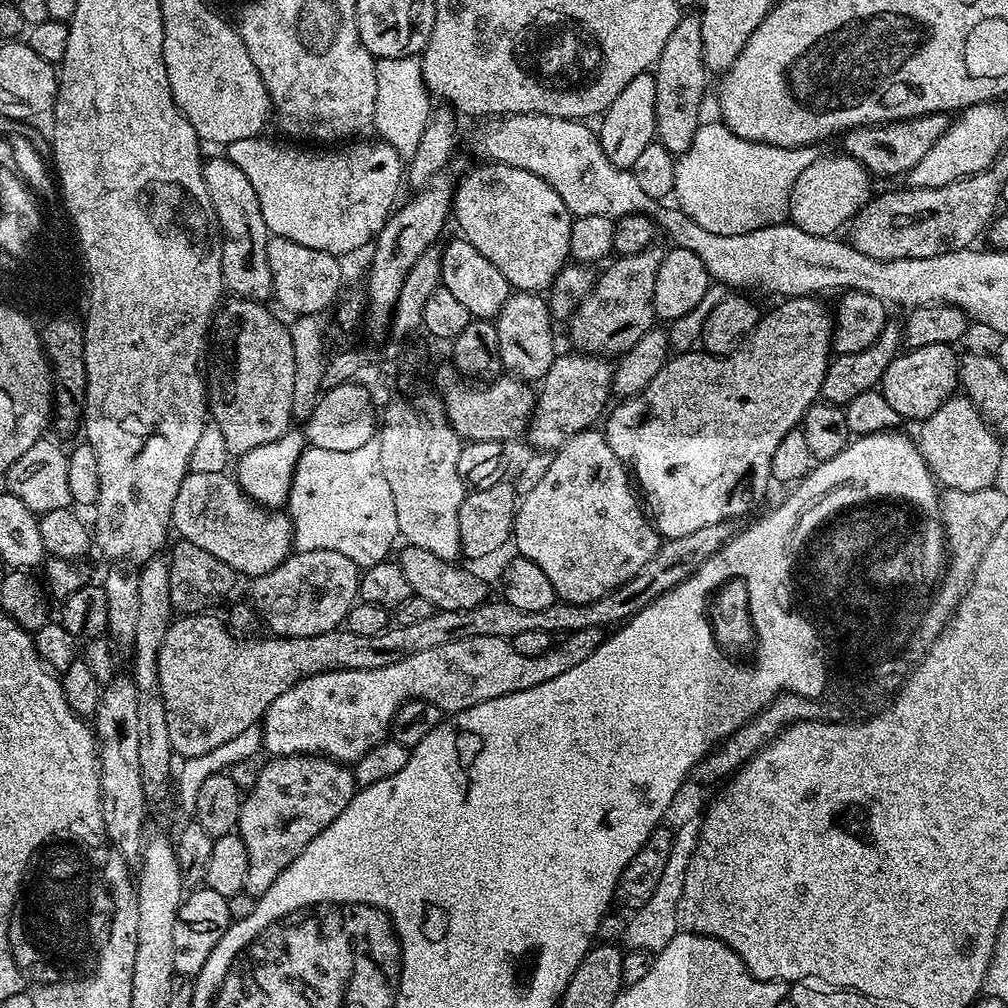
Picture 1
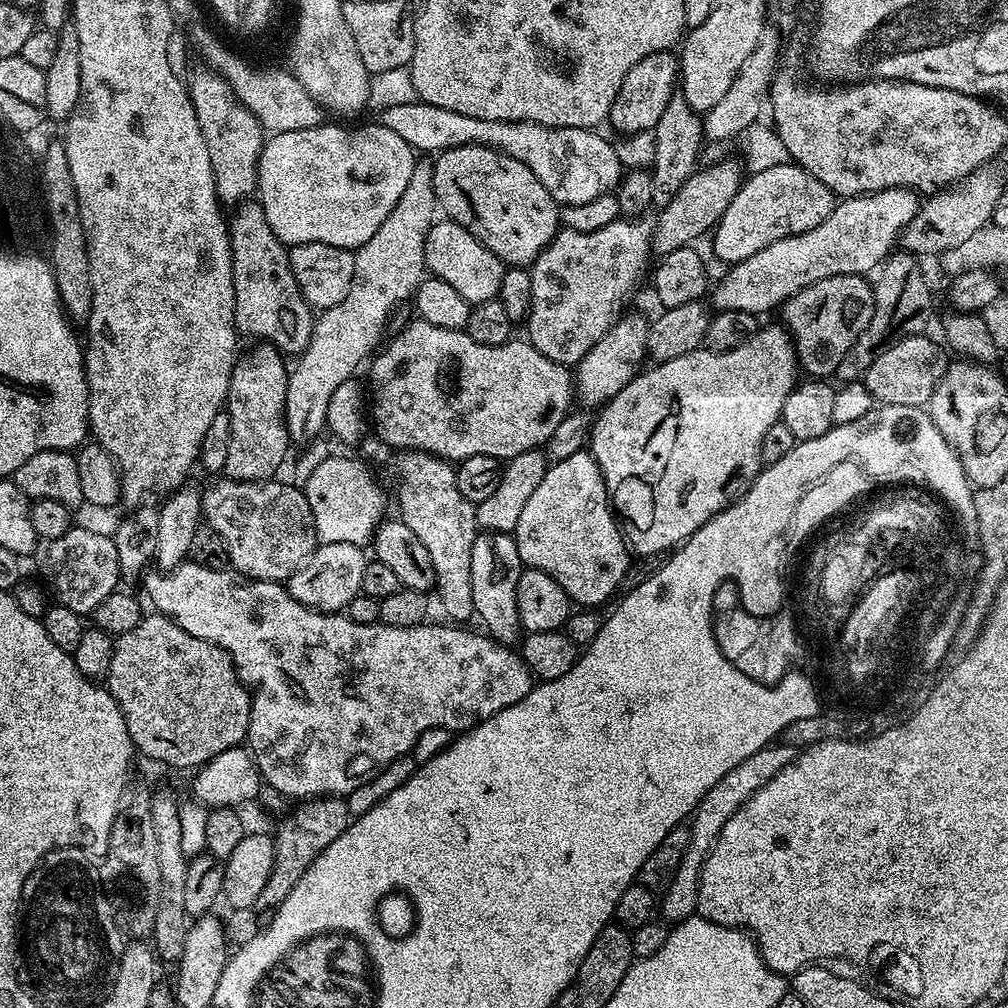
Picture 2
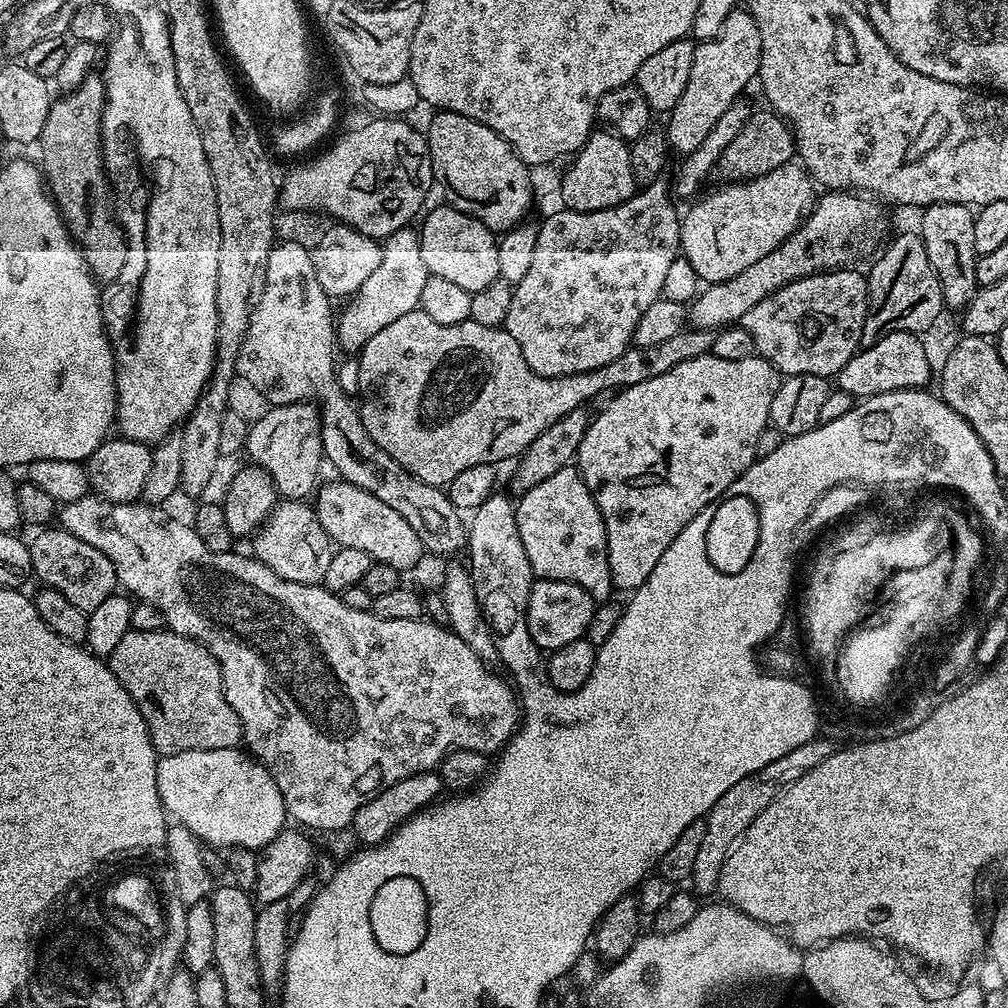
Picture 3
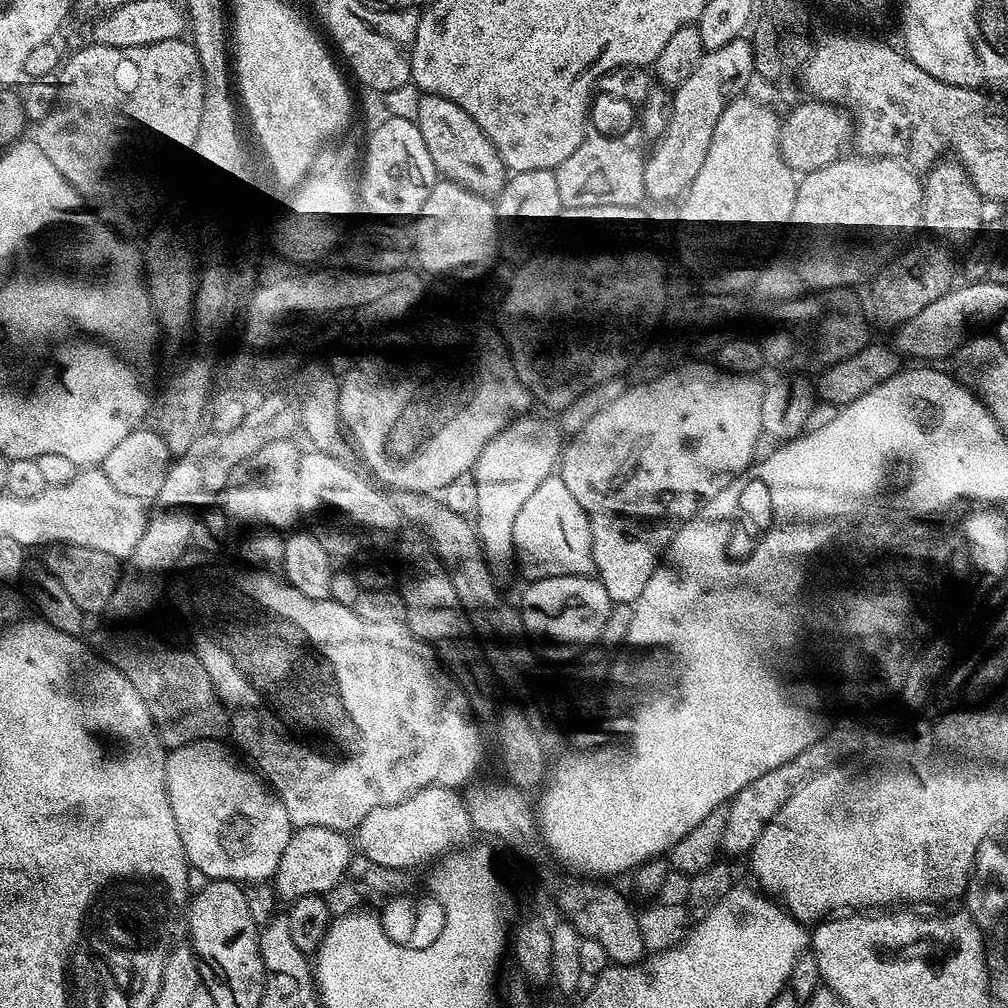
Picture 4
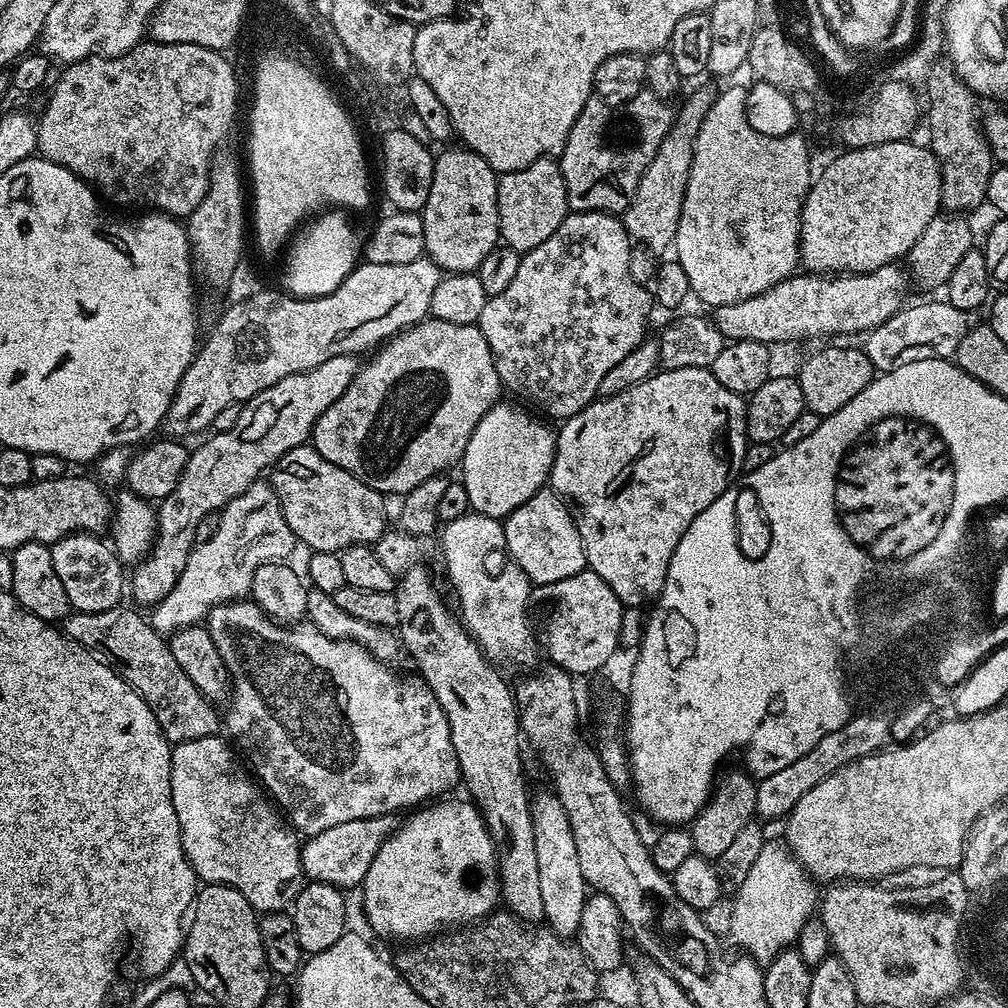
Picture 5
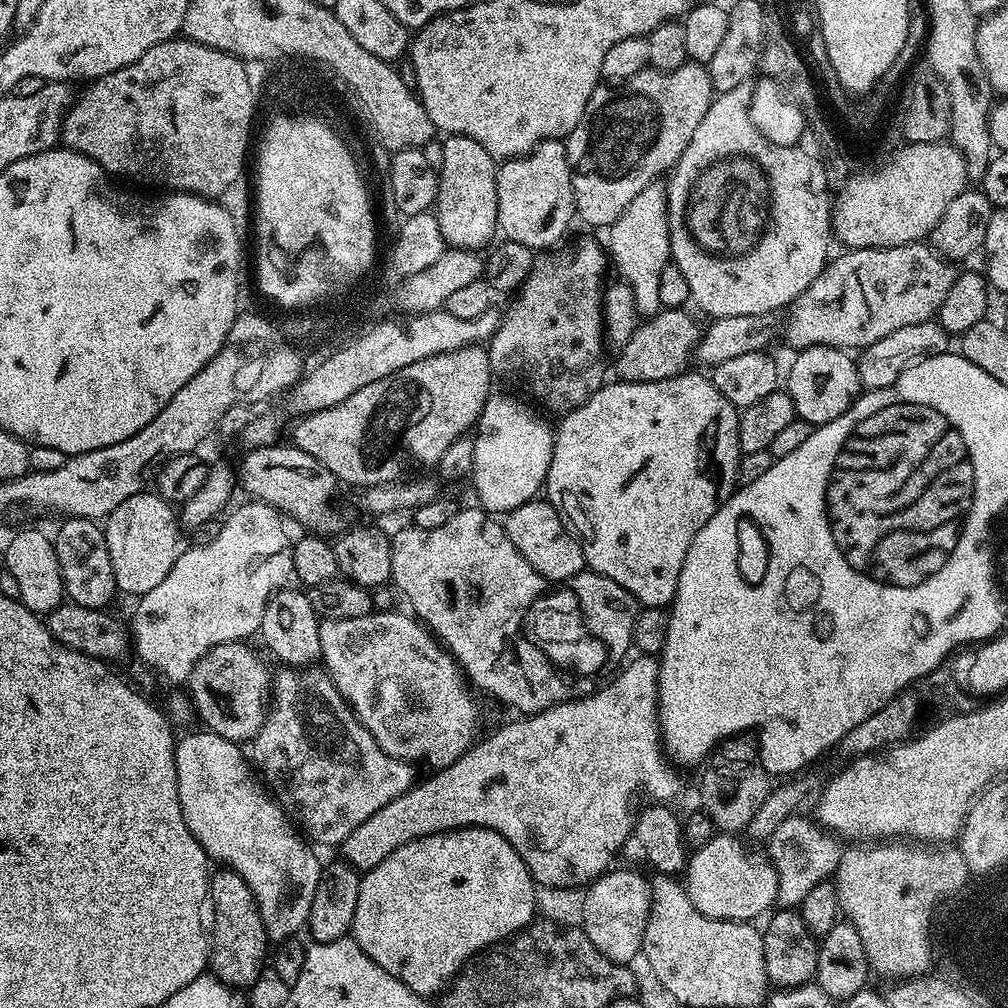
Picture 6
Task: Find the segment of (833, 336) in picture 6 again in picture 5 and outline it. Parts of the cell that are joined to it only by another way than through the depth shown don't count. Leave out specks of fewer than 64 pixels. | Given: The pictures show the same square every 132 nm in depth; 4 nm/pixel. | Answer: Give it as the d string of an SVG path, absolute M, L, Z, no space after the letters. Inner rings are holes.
M899 263L887 264L876 272L800 275L793 274L787 280L770 286L770 290L754 298L746 298L742 302L730 302L726 306L715 308L714 323L725 341L753 340L769 346L777 346L776 344L784 344L787 340L808 340L811 336L848 336L851 332L867 334L882 322L886 322L886 318L890 318L905 307L909 299L907 296L910 276Z

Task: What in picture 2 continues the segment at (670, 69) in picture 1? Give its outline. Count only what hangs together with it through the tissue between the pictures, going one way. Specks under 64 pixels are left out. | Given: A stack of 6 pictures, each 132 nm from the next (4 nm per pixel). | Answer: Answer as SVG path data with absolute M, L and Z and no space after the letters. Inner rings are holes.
M677 94L670 98L670 106L666 106L666 114L658 118L655 126L654 162L652 163L652 181L654 182L653 205L663 206L682 190L682 182L698 171L700 147L706 144L704 122L699 112L693 112L683 95Z

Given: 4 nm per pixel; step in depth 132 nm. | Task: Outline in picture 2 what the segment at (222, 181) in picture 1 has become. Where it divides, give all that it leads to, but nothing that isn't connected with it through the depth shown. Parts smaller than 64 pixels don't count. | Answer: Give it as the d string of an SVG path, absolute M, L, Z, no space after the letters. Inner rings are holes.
M249 198L235 209L230 216L230 235L232 237L232 285L236 299L236 331L241 337L253 336L253 341L263 342L277 348L281 354L299 354L308 349L312 337L314 309L304 300L298 282L288 261L289 249L270 230L262 206Z

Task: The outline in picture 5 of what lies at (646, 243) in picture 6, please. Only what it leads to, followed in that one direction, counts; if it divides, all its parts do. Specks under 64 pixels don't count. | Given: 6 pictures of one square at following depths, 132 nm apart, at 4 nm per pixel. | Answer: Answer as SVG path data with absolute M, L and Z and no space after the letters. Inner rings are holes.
M704 88L689 94L688 101L675 113L663 142L658 146L658 154L654 154L650 166L646 166L630 206L622 213L624 228L633 241L645 240L656 252L662 251L667 244L669 247L675 241L698 130L713 101L713 93L708 93Z

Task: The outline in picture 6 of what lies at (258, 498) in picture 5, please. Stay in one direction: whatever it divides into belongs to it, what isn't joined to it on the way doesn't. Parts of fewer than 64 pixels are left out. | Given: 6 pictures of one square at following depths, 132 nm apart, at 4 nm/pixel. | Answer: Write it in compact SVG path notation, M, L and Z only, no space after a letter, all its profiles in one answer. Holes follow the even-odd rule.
M248 502L241 508L233 507L220 526L218 538L206 546L188 546L179 553L173 568L154 590L135 601L136 613L130 624L130 644L134 656L172 686L180 686L200 657L219 644L234 644L247 641L247 636L255 637L262 626L262 616L268 600L293 579L292 546L293 537L288 537L281 517L275 508L263 502Z

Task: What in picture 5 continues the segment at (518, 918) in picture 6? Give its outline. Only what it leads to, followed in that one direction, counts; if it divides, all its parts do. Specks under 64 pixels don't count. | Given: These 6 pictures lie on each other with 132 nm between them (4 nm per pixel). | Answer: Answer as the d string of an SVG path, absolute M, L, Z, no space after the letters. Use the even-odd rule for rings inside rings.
M448 800L443 802L432 802L419 810L413 811L408 821L401 823L396 831L389 836L386 843L374 854L374 862L370 862L370 870L366 870L366 878L362 885L364 889L364 908L366 918L369 920L369 926L375 932L377 937L389 936L392 940L404 940L400 942L420 942L433 934L439 933L447 924L456 924L452 926L468 926L481 918L492 916L497 911L498 905L502 900L500 891L500 869L498 867L498 844L492 841L493 833L487 824L484 823L484 817L475 803L464 800Z

